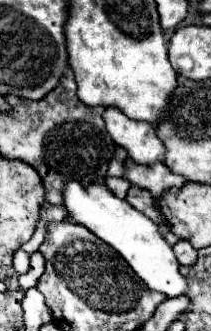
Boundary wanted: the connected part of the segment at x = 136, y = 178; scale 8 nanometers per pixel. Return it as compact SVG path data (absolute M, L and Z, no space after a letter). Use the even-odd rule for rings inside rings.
M133 159L125 161L125 173L123 177L131 183L131 185L139 185L147 191L151 191L151 195L161 197L167 189L171 187L181 187L185 183L185 179L181 175L171 173L165 163L151 163L151 165L139 165Z

